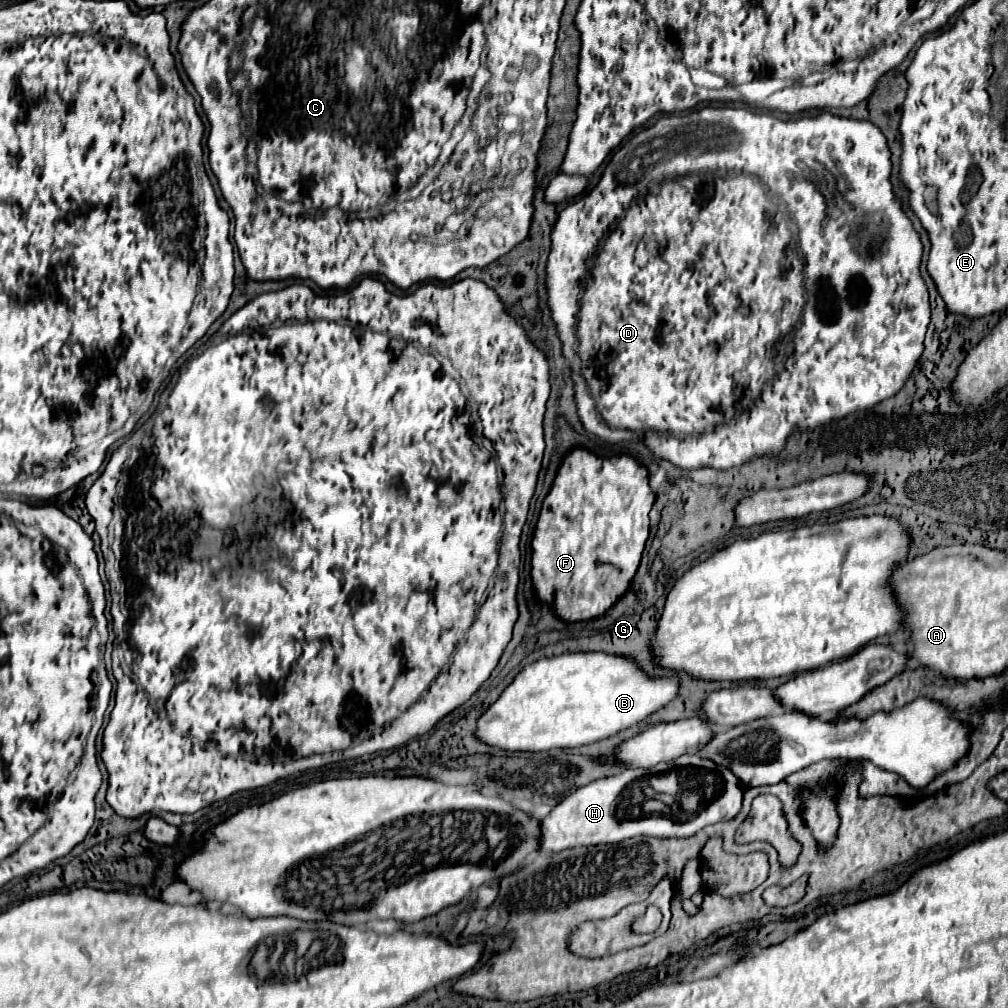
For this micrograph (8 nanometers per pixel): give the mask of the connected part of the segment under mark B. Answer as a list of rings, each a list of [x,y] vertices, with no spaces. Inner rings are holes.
[[[603,652],[561,654],[525,666],[477,720],[475,738],[507,752],[575,748],[639,724],[677,696],[677,678],[647,678],[631,660]]]

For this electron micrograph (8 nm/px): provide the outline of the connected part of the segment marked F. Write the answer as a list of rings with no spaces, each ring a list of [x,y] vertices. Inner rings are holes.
[[[571,448],[557,470],[551,492],[543,500],[543,508],[533,532],[533,586],[541,602],[553,606],[555,614],[565,622],[589,620],[607,612],[631,586],[639,568],[639,560],[649,536],[649,510],[655,492],[649,486],[649,472],[631,456],[599,458],[585,448]]]

